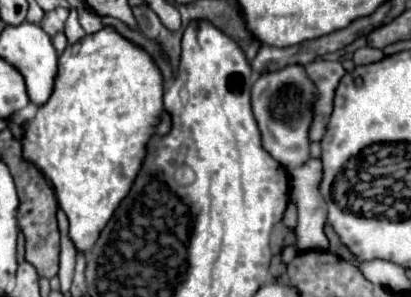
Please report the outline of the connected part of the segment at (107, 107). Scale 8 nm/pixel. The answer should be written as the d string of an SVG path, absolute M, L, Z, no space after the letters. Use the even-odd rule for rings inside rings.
M111 27L85 35L79 43L67 45L59 57L59 73L55 77L55 87L47 103L43 103L33 119L25 125L25 135L21 139L23 157L35 163L45 179L55 189L59 207L69 219L69 239L79 253L89 253L99 233L111 219L113 211L129 193L135 175L139 173L145 145L153 133L167 133L169 119L163 123L157 119L163 113L163 77L151 57L133 45L131 41L117 35Z

